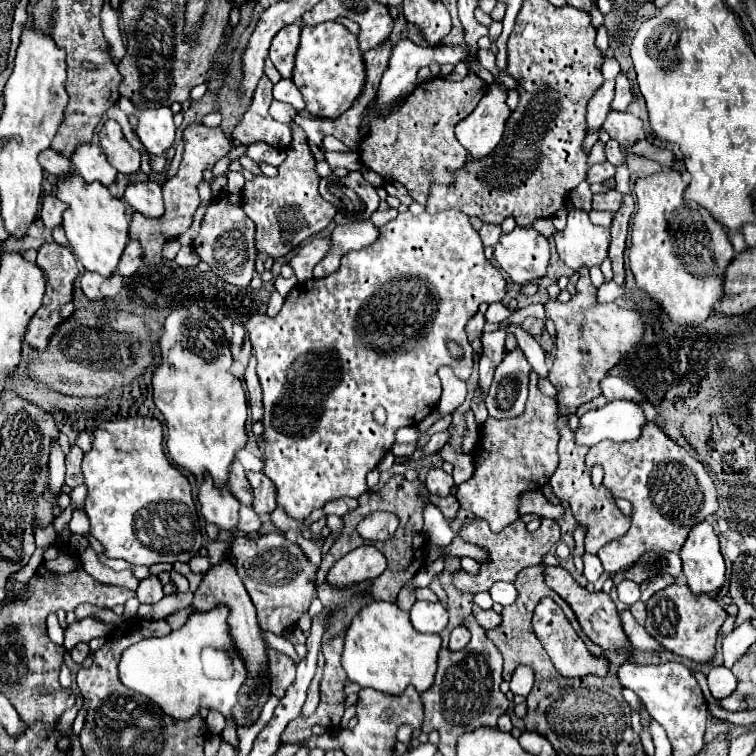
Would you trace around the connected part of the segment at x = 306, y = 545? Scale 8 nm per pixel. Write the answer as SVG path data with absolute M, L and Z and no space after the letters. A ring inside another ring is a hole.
M302 535L296 537L296 543L304 549L306 557L314 563L314 565L320 565L320 559L322 559L322 545L324 545L324 539L304 539Z

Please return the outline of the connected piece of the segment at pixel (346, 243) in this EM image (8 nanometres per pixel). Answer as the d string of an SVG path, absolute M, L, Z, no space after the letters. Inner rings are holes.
M360 221L352 225L338 225L332 233L330 255L314 267L314 277L330 275L338 269L342 255L352 249L362 249L378 239L378 227L372 221Z

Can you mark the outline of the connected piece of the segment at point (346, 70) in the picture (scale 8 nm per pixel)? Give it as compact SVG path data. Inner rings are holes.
M324 21L320 25L306 25L302 29L300 47L296 53L296 65L292 81L302 93L306 109L314 117L338 117L352 101L362 93L364 85L364 61L358 49L356 35L352 35L338 21Z

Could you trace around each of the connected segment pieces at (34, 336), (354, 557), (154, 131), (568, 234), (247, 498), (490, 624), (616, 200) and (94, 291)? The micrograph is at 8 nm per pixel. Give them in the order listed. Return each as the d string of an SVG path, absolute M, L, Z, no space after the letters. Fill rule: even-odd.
M44 243L40 249L38 249L38 261L36 265L48 273L48 281L46 281L46 293L44 293L44 303L42 307L36 311L36 315L32 317L30 321L30 327L26 331L26 343L36 349L36 351L42 351L42 349L48 349L48 343L50 343L50 337L52 333L64 323L68 321L68 317L72 317L74 313L74 303L72 303L72 293L74 293L74 279L78 277L80 269L78 269L78 261L76 257L72 255L72 251L64 245L58 245L58 243Z
M364 545L344 555L326 575L326 583L338 589L350 589L358 583L376 579L386 569L384 555L374 545Z
M120 97L118 107L122 111L126 111L128 115L136 115L138 117L136 135L146 145L146 149L150 153L160 155L174 143L176 127L174 127L174 121L172 121L170 107L138 111L136 107L132 107L132 101L128 101L128 97Z
M570 209L568 225L554 235L560 259L578 271L582 265L594 267L604 261L610 245L610 229L592 225L586 211Z
M238 461L232 463L228 489L230 489L230 493L232 493L242 505L252 505L252 487L250 487L250 483L248 483L248 479L246 479L244 467L242 467Z
M472 605L472 613L474 613L478 625L480 625L482 629L486 629L486 631L488 631L488 629L496 629L496 627L500 625L500 621L502 621L500 613L496 613L494 609L484 611L484 609L480 609L478 605Z
M608 191L608 193L598 193L592 199L592 209L596 211L618 211L622 201L622 193L620 191Z
M84 273L82 275L82 281L80 281L80 287L82 287L82 291L84 291L84 295L88 297L88 299L94 299L94 301L102 301L104 299L104 295L100 293L100 285L102 285L102 281L104 281L104 277L100 277L98 273Z

